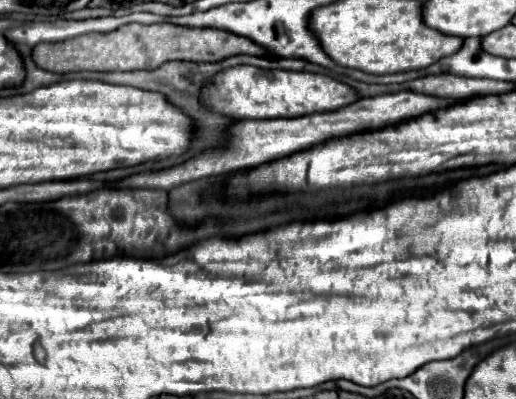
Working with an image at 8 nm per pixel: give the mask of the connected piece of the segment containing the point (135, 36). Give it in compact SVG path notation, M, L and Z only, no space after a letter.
M126 24L108 34L84 34L56 44L38 44L32 50L34 62L48 72L130 72L130 70L154 70L170 60L188 62L220 62L236 54L268 56L268 52L250 38L232 34L218 28L188 28L178 24Z

